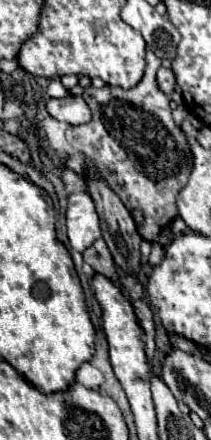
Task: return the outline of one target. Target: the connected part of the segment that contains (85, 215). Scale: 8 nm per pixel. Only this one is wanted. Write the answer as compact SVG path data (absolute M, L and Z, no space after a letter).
M73 193L69 195L69 215L67 215L67 229L71 247L83 253L87 247L93 245L95 239L101 237L99 217L93 205L93 199L87 193Z

